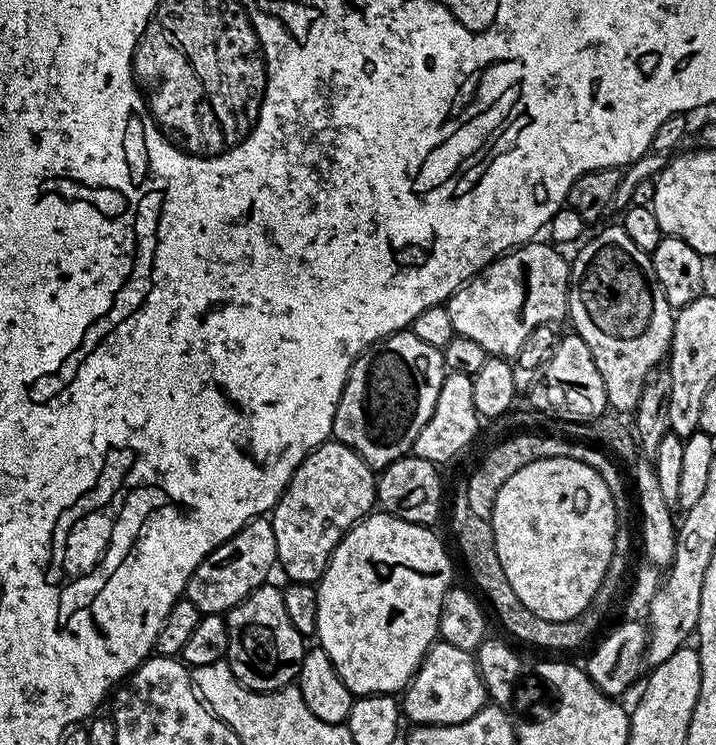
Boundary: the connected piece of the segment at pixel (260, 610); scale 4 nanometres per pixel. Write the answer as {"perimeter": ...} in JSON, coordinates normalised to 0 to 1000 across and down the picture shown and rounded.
{"perimeter":[[[367,784],[316,824],[318,893],[331,915],[356,929],[385,929],[404,922],[418,909],[427,874],[427,856],[411,846],[411,835],[405,835],[399,819],[397,796],[383,784]]]}

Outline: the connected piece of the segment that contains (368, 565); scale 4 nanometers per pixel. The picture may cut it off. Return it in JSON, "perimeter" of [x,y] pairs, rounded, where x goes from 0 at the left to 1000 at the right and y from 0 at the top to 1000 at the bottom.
{"perimeter":[[[535,685],[521,686],[518,690],[501,698],[496,706],[475,725],[475,732],[464,741],[464,748],[458,752],[458,764],[453,766],[453,773],[444,780],[441,796],[444,797],[444,840],[441,842],[440,858],[446,868],[455,872],[461,889],[466,889],[466,899],[483,915],[486,925],[492,928],[493,936],[504,934],[535,934],[538,932],[559,932],[570,922],[575,909],[587,898],[587,891],[592,886],[592,879],[610,863],[615,851],[615,826],[617,824],[617,808],[623,803],[626,791],[633,788],[631,779],[631,752],[626,748],[626,741],[620,737],[620,730],[603,715],[602,707],[567,701],[561,695],[547,693]]]}

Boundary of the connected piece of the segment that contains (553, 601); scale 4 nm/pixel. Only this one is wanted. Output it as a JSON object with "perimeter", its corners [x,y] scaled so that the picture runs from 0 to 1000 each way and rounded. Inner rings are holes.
{"perimeter":[[[763,615],[712,636],[687,675],[687,710],[696,754],[701,754],[701,766],[718,797],[723,797],[723,808],[735,819],[746,819],[751,830],[774,835],[813,826],[827,812],[849,769],[855,744],[862,740],[860,697],[860,675],[846,647],[824,626],[802,615]]]}

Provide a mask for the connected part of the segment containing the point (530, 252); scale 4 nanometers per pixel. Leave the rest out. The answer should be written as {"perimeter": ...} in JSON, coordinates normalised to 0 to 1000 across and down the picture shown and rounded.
{"perimeter":[[[739,325],[726,329],[725,333],[716,333],[715,337],[697,344],[687,354],[680,354],[666,370],[661,370],[652,381],[642,383],[642,388],[623,404],[623,411],[628,416],[628,432],[634,432],[634,443],[638,451],[649,451],[656,454],[656,459],[668,459],[668,464],[673,464],[673,470],[679,470],[683,478],[701,478],[705,481],[719,481],[725,471],[729,470],[730,460],[735,459],[736,450],[746,444],[749,439],[760,436],[775,436],[777,430],[788,430],[793,423],[793,384],[796,380],[796,354],[781,332],[772,330],[770,326],[761,325]]]}

